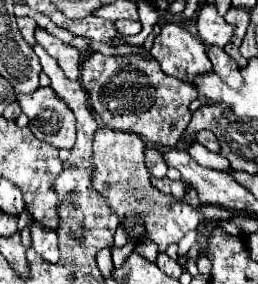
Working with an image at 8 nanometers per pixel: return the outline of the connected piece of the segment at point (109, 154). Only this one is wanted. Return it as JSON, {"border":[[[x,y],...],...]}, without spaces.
{"border":[[[99,127],[99,131],[95,133],[95,141],[93,141],[93,173],[91,173],[91,181],[93,181],[93,189],[103,195],[107,199],[109,209],[119,217],[119,223],[123,225],[125,233],[127,233],[127,243],[137,243],[139,239],[151,239],[157,243],[159,251],[165,251],[171,243],[179,243],[187,231],[197,229],[197,225],[203,219],[229,219],[233,217],[231,211],[223,211],[221,207],[201,207],[199,211],[195,211],[187,201],[183,199],[171,199],[171,195],[163,195],[159,193],[153,185],[151,185],[151,175],[143,163],[143,151],[145,151],[145,143],[143,139],[139,139],[137,135],[131,133],[121,133],[109,127]]]}

